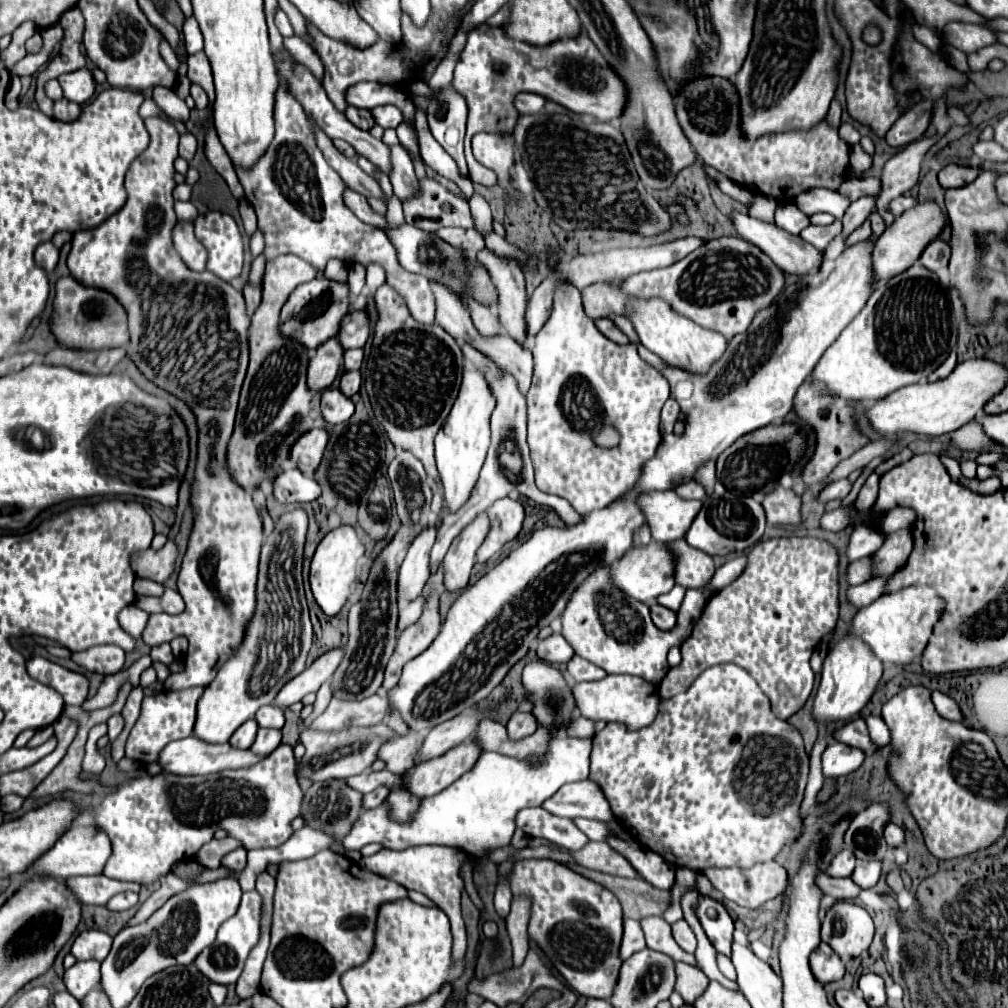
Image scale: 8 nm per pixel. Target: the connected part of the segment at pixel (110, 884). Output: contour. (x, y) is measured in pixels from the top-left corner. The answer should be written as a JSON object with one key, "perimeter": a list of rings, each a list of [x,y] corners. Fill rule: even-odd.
{"perimeter":[[[94,875],[94,877],[70,877],[66,879],[66,885],[74,895],[86,903],[86,905],[106,905],[110,897],[122,891],[140,891],[138,883],[126,883],[126,881],[116,881],[108,879],[106,875]]]}

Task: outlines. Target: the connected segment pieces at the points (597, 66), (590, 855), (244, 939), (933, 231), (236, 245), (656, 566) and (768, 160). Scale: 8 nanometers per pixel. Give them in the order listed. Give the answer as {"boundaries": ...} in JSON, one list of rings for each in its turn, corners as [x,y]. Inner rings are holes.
{"boundaries":[[[[486,23],[466,33],[466,45],[460,51],[452,85],[466,97],[466,163],[470,169],[470,181],[480,185],[496,185],[496,175],[470,157],[470,139],[480,131],[512,133],[518,119],[518,111],[512,105],[516,93],[540,93],[574,113],[592,115],[596,121],[618,119],[618,113],[622,113],[622,101],[626,101],[626,85],[614,77],[614,69],[606,65],[606,59],[590,37],[582,35],[578,41],[554,41],[554,45],[546,45],[546,49],[532,49],[532,45],[510,41],[510,37],[502,33],[502,27],[490,27]]],[[[590,841],[584,849],[572,855],[582,867],[598,869],[600,873],[610,873],[628,879],[638,877],[636,869],[632,869],[632,865],[622,855],[618,855],[618,851],[614,851],[606,841]]],[[[248,891],[242,895],[242,903],[240,909],[234,917],[230,917],[228,921],[222,923],[222,927],[218,929],[218,937],[216,943],[210,945],[208,949],[204,949],[194,965],[212,981],[212,983],[220,983],[220,985],[230,985],[236,983],[236,979],[242,973],[244,961],[248,957],[248,953],[252,951],[252,947],[258,943],[260,939],[260,913],[262,913],[262,899],[258,895],[258,891]]],[[[918,201],[918,205],[914,209],[904,211],[900,217],[894,219],[894,223],[882,233],[882,237],[876,241],[874,247],[874,273],[876,273],[876,287],[886,283],[890,277],[906,271],[908,267],[912,267],[918,257],[922,255],[922,249],[926,249],[926,245],[938,237],[938,233],[942,233],[942,229],[946,227],[946,213],[936,205],[936,201]]],[[[210,211],[196,217],[194,231],[208,249],[206,269],[224,281],[238,277],[244,263],[244,245],[236,221],[226,213]]],[[[656,541],[646,547],[632,547],[632,551],[624,555],[612,569],[612,579],[616,587],[642,603],[668,593],[674,587],[674,561],[670,561],[670,549],[666,549],[664,543]]],[[[702,77],[692,83],[686,83],[678,97],[674,97],[676,115],[680,127],[684,129],[688,141],[692,143],[694,151],[704,159],[706,165],[726,173],[738,185],[750,189],[756,195],[770,195],[776,201],[794,201],[800,193],[824,187],[830,191],[838,191],[838,185],[848,177],[848,155],[850,147],[838,137],[838,129],[830,127],[826,121],[816,125],[810,131],[790,131],[790,133],[776,133],[764,135],[758,141],[748,141],[740,131],[740,107],[738,107],[738,93],[732,81],[720,77]]]]}

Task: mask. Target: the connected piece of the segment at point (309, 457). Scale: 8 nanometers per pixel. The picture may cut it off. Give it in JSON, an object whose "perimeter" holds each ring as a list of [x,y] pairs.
{"perimeter":[[[310,429],[310,433],[298,437],[294,449],[290,449],[290,459],[298,465],[298,469],[304,475],[312,477],[322,461],[326,443],[328,443],[328,433],[324,429]]]}

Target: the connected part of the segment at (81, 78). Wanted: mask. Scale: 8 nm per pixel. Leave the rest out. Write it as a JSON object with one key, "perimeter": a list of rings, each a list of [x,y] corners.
{"perimeter":[[[82,67],[82,69],[74,71],[74,73],[66,73],[66,75],[58,77],[58,81],[62,85],[64,97],[74,101],[74,103],[84,103],[94,95],[96,83],[94,83],[92,73],[86,67]]]}

